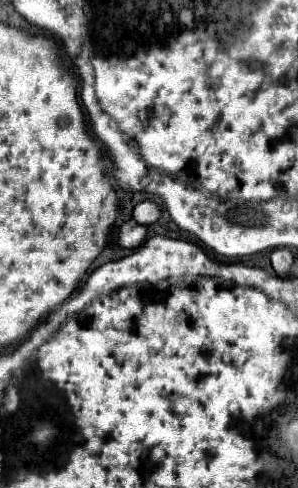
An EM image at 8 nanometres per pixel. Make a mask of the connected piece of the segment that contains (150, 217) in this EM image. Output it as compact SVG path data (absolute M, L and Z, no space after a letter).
M141 201L135 209L133 209L133 219L139 223L139 225L151 225L159 219L161 211L159 207L153 203L153 201Z

